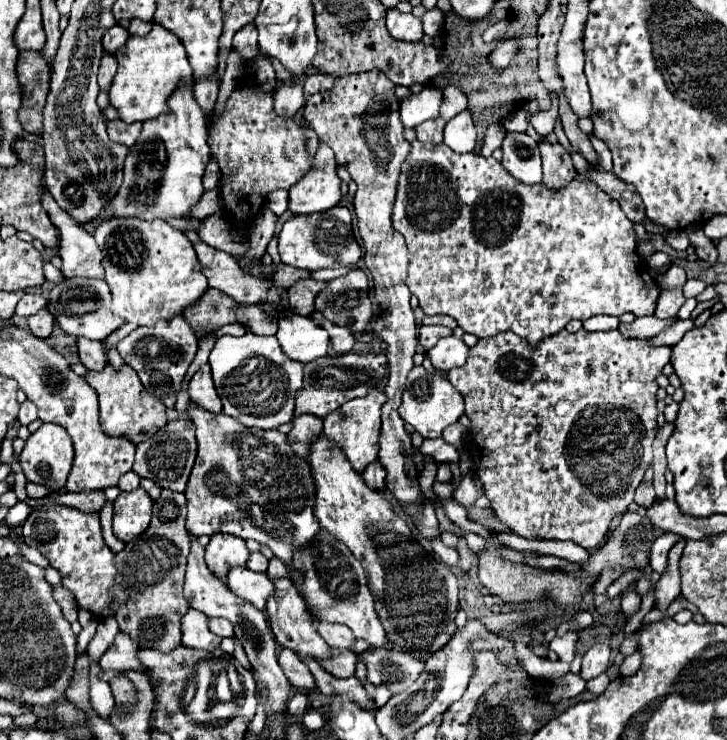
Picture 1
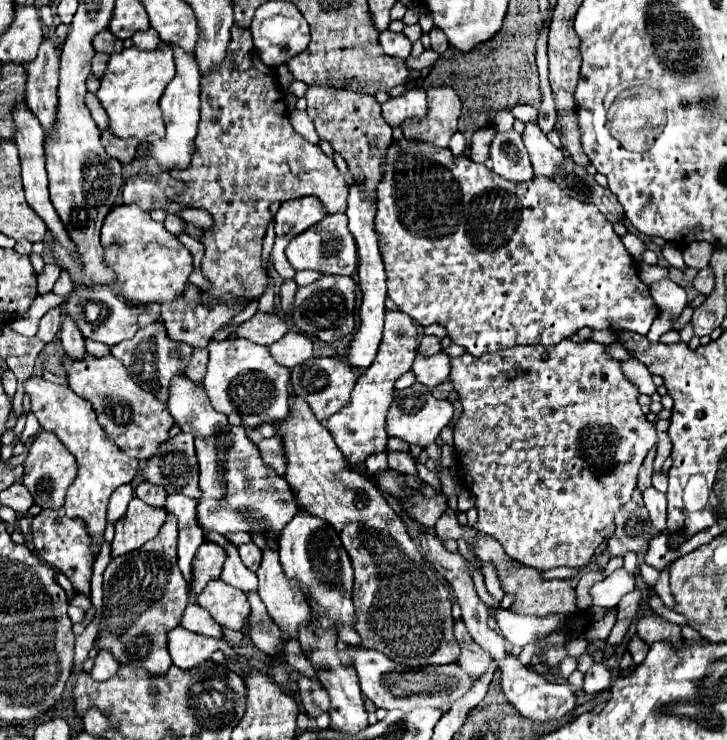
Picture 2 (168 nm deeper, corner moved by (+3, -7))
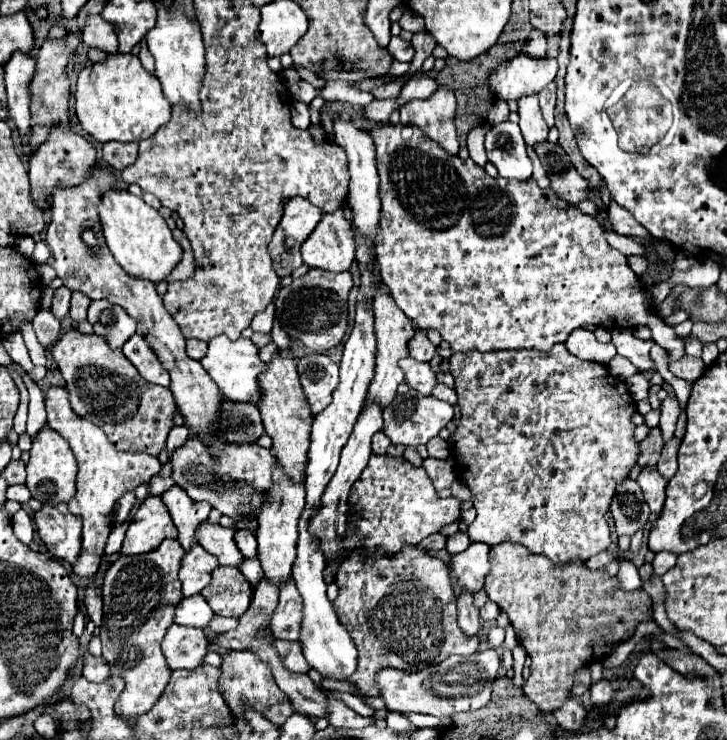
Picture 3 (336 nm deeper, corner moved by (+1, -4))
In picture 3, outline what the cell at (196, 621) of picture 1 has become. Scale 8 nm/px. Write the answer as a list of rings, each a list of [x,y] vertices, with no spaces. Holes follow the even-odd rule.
[[[176,623],[168,627],[162,641],[162,653],[172,671],[200,667],[208,649],[210,643],[202,629],[182,627]]]

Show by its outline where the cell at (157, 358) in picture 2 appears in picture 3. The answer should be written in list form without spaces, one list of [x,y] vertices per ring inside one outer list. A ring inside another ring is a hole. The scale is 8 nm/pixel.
[[[132,335],[124,347],[122,353],[128,357],[128,361],[138,369],[138,373],[150,381],[150,383],[158,383],[162,387],[170,385],[170,375],[168,371],[162,367],[162,363],[158,361],[156,353],[150,349],[148,341],[142,335]]]

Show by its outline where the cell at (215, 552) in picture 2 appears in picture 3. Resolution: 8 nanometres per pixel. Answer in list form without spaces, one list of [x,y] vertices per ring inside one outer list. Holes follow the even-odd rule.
[[[194,545],[190,553],[184,555],[182,559],[182,569],[180,569],[180,581],[182,581],[182,593],[184,597],[200,593],[206,585],[210,585],[210,575],[218,567],[218,559],[202,545]]]

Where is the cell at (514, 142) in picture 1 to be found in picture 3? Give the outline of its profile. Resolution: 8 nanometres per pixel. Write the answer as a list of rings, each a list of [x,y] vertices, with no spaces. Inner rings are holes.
[[[510,121],[494,125],[486,133],[486,153],[488,153],[488,161],[496,165],[500,177],[504,177],[504,179],[528,179],[532,175],[532,161],[526,153],[526,143],[522,139],[520,127]]]

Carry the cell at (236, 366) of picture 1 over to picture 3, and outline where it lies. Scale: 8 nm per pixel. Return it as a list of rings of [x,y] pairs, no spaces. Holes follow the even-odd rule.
[[[220,335],[208,343],[208,353],[200,361],[210,379],[220,387],[224,397],[228,401],[246,401],[252,405],[258,405],[262,401],[262,389],[258,385],[258,375],[266,371],[266,363],[258,355],[258,347],[252,343],[252,339],[236,339],[230,341],[226,335]]]

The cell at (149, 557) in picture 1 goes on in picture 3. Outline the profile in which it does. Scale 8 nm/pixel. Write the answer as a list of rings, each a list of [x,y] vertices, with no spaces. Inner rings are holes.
[[[164,539],[158,549],[144,553],[144,555],[120,555],[114,565],[104,575],[104,615],[100,625],[100,641],[102,641],[102,657],[106,657],[112,675],[120,675],[126,681],[126,689],[122,691],[120,699],[116,701],[118,715],[140,715],[150,711],[158,697],[162,695],[164,687],[170,681],[170,667],[162,655],[160,643],[166,629],[174,623],[174,609],[182,599],[182,585],[178,579],[180,561],[184,557],[182,545],[176,539]]]

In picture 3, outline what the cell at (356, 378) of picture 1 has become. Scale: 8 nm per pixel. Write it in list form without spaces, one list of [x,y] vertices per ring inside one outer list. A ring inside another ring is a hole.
[[[322,353],[304,355],[298,361],[298,375],[310,409],[314,415],[318,415],[322,409],[326,409],[326,405],[330,405],[332,391],[338,385],[338,365]]]

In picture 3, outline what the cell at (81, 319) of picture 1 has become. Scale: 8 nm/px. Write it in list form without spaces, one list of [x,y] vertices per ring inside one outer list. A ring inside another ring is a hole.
[[[106,299],[92,301],[88,307],[88,321],[94,327],[94,333],[104,337],[110,347],[118,349],[136,333],[136,321],[120,305],[114,305]]]

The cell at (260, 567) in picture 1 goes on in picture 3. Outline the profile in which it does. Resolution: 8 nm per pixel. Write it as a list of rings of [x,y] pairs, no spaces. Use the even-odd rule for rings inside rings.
[[[238,529],[236,535],[234,535],[234,541],[240,549],[240,553],[246,557],[246,559],[254,559],[256,557],[256,535],[248,529]]]

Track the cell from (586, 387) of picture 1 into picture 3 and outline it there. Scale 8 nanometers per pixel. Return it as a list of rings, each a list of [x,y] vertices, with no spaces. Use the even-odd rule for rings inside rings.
[[[554,345],[550,351],[468,351],[468,353],[452,353],[450,357],[450,373],[454,375],[454,385],[458,393],[460,407],[460,423],[454,431],[454,457],[456,457],[456,477],[464,485],[470,487],[474,495],[476,519],[468,527],[470,541],[482,541],[486,545],[498,545],[502,541],[518,543],[530,549],[534,555],[546,555],[554,563],[570,563],[570,561],[586,561],[592,555],[606,551],[610,545],[610,527],[604,515],[610,509],[610,501],[616,493],[616,487],[628,477],[630,469],[636,465],[640,455],[640,443],[634,441],[634,423],[632,415],[636,413],[636,403],[626,389],[626,383],[614,379],[608,373],[606,365],[598,365],[594,361],[582,361],[574,357],[566,345]]]

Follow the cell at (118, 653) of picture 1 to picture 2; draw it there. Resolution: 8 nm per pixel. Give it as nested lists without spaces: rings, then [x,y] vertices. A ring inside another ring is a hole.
[[[100,650],[98,656],[94,658],[94,666],[90,670],[90,678],[96,680],[96,682],[106,682],[118,672],[118,668],[120,668],[120,664],[116,664],[114,656],[110,652]]]

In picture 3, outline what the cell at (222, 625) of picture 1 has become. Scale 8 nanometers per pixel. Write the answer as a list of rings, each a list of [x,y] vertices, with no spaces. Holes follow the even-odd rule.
[[[192,595],[184,597],[176,605],[176,623],[184,627],[200,627],[206,629],[214,617],[214,611],[206,603],[202,595]]]

